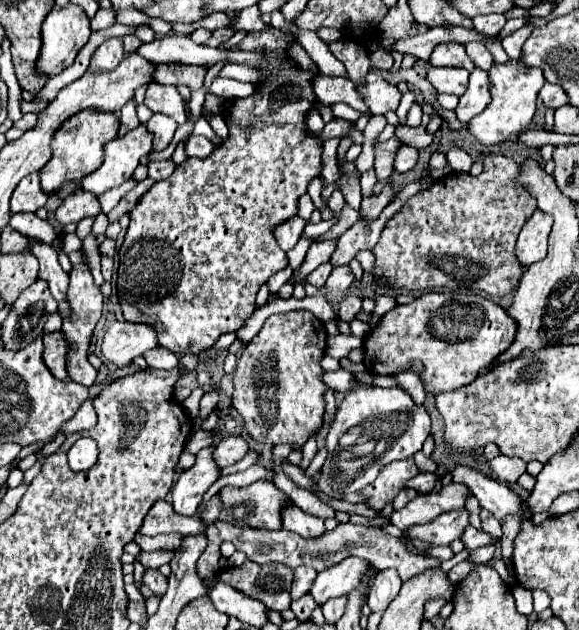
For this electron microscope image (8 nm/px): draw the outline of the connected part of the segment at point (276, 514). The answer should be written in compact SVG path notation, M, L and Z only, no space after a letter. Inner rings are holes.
M260 479L248 487L224 487L220 489L222 519L236 525L248 525L254 529L282 529L282 509L290 505L290 497L274 487L272 481ZM244 505L244 519L236 521L232 509Z

